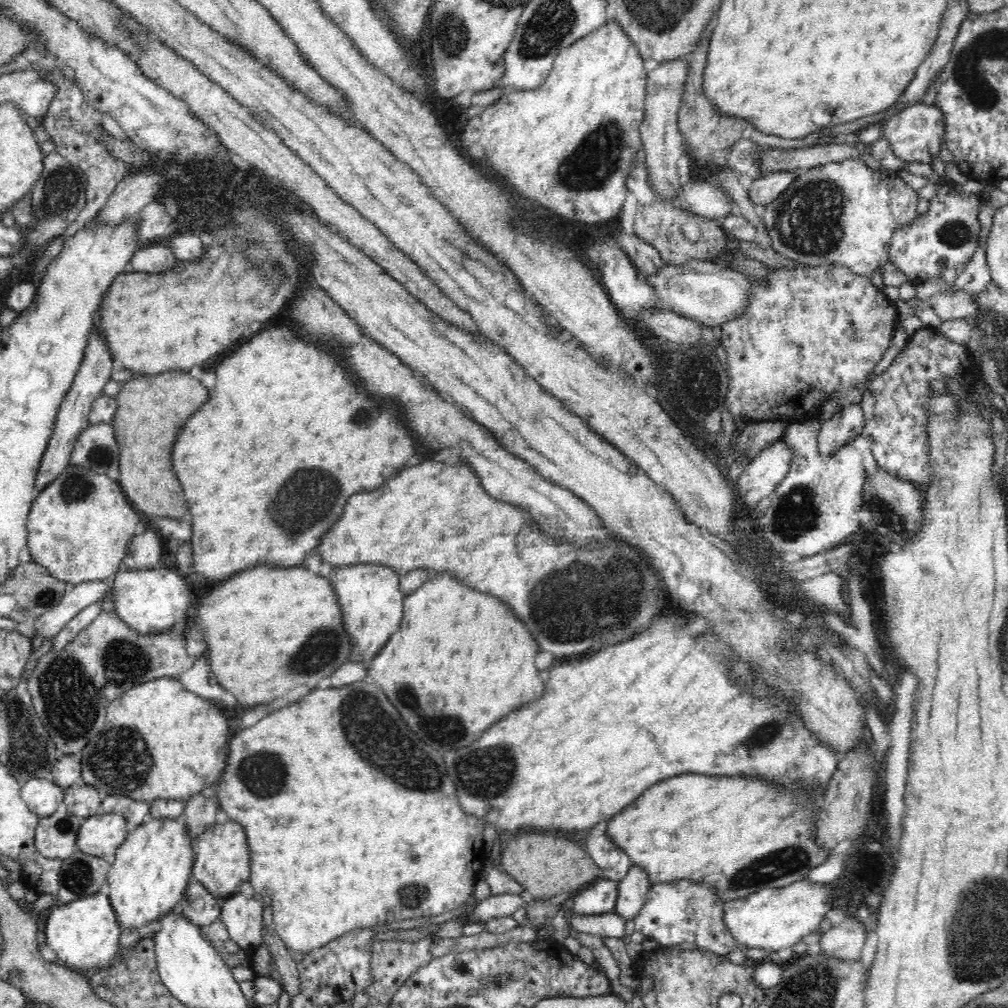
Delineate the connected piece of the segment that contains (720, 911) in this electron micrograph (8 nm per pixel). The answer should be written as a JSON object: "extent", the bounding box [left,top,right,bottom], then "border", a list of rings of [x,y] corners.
{"extent":[635,879,748,955],"border":[[[682,879],[679,881],[651,885],[644,906],[635,916],[635,930],[642,932],[646,939],[657,940],[663,949],[672,946],[706,947],[718,954],[727,955],[732,950],[746,952],[748,945],[738,943],[732,931],[728,929],[726,921],[726,902],[716,887],[710,883]]]}

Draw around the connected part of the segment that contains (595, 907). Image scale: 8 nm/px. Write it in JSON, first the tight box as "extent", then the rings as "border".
{"extent":[571,878,619,914],"border":[[[597,878],[574,897],[571,913],[602,914],[615,910],[619,881]]]}

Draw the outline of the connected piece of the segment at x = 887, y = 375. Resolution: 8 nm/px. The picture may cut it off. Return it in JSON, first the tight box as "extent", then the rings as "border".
{"extent":[861,326,982,487],"border":[[[924,326],[907,338],[904,351],[872,380],[861,404],[866,423],[862,436],[869,442],[878,466],[920,487],[930,482],[923,432],[929,398],[934,394],[930,384],[942,378],[954,378],[970,391],[976,390],[982,381],[968,347],[946,340],[936,328]]]}

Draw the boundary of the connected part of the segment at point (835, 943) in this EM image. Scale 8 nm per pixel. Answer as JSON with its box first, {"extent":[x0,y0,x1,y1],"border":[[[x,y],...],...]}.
{"extent":[820,916,870,959],"border":[[[846,916],[840,924],[821,935],[820,948],[840,959],[860,959],[870,927],[856,916]]]}

